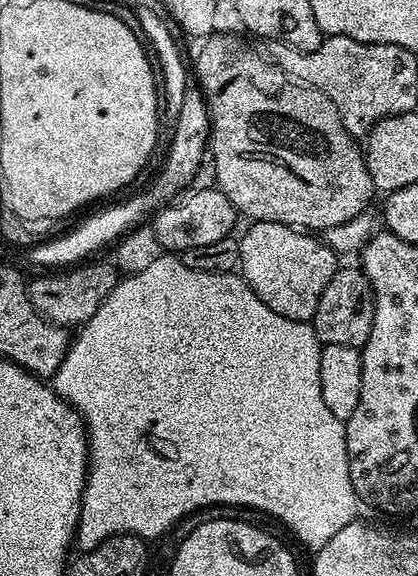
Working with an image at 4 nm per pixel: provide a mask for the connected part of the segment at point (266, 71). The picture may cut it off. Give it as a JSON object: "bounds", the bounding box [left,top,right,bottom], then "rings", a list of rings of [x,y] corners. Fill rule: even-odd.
{"bounds":[198,34,376,230],"rings":[[[214,34],[205,41],[206,44],[202,48],[202,53],[198,56],[198,80],[203,93],[204,99],[210,110],[210,138],[208,141],[208,152],[212,157],[214,155],[214,176],[217,188],[223,192],[228,198],[228,202],[232,202],[232,206],[237,208],[243,217],[251,216],[251,221],[257,222],[267,220],[268,222],[276,222],[277,224],[287,224],[290,228],[299,230],[325,230],[332,226],[340,226],[340,222],[348,222],[348,218],[356,218],[362,212],[367,211],[371,206],[370,199],[376,196],[376,189],[372,182],[372,174],[368,174],[368,166],[363,149],[360,147],[359,141],[344,126],[344,122],[340,118],[340,110],[336,110],[336,106],[332,102],[332,98],[328,98],[328,94],[324,94],[320,90],[309,87],[289,76],[274,63],[273,60],[262,56],[234,56],[234,52],[230,48],[234,48],[238,44],[238,40],[234,36],[218,36]]]}

